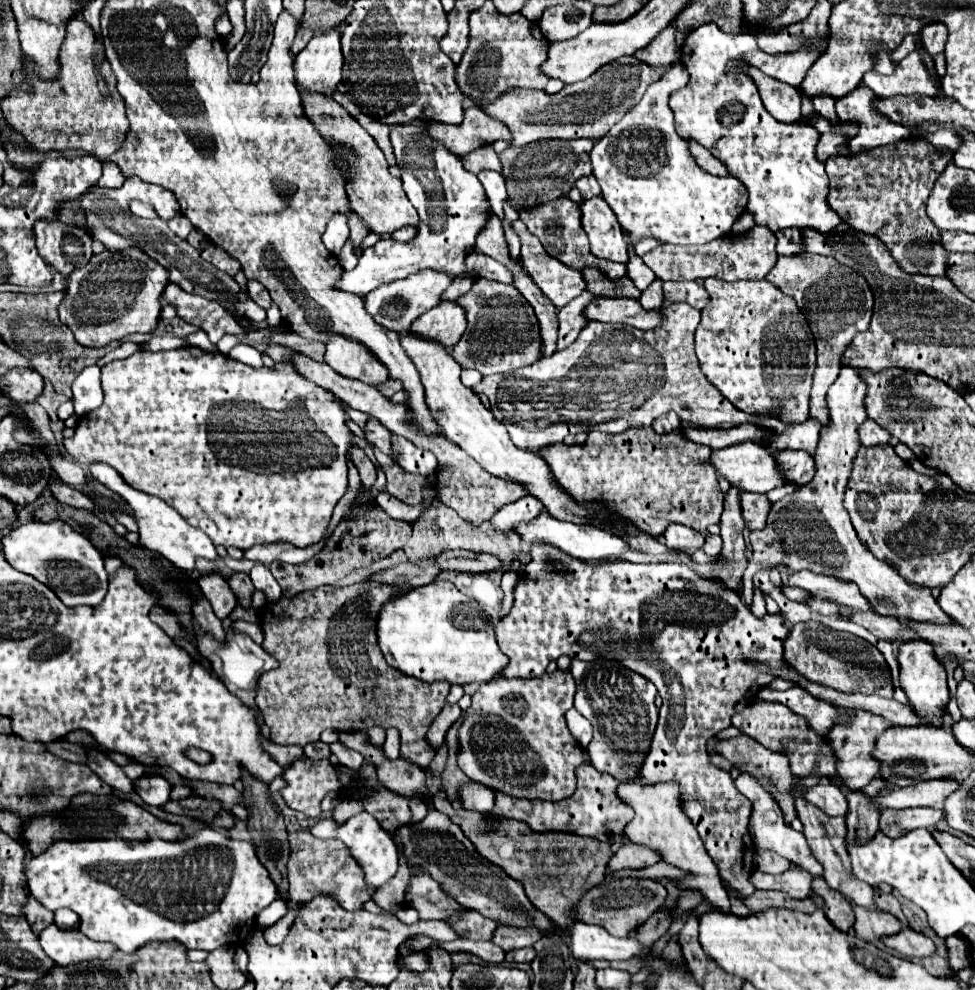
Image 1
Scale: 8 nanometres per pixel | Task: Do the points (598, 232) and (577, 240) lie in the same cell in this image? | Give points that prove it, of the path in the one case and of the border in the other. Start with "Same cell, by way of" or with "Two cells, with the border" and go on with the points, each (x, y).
Two cells, with the border (582, 203), (581, 223), (583, 229), (587, 233), (590, 243), (590, 250), (594, 254), (594, 257), (604, 258), (606, 259), (606, 261), (627, 263)

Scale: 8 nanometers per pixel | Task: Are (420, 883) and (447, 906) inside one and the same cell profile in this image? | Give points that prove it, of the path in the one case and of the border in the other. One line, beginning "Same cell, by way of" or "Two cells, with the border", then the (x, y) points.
Same cell, by way of (436, 890)

